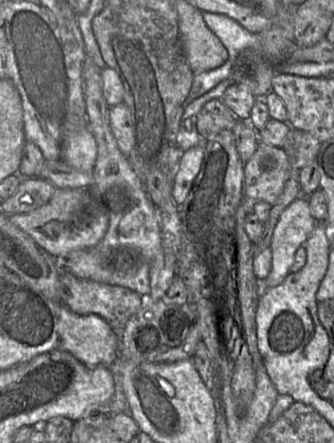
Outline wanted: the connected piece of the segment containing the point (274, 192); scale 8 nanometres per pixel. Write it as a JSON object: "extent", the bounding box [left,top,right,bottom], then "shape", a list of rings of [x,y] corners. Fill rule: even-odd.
{"extent":[244,141,290,205],"shape":[[[260,141],[252,157],[244,163],[244,200],[250,204],[264,201],[274,205],[289,174],[290,161],[284,149]]]}

